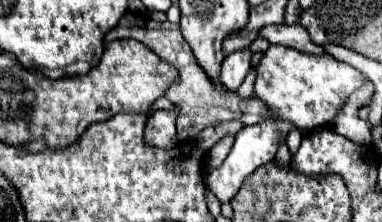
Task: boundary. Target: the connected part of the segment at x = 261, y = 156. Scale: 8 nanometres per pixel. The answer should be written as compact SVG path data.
M262 121L258 125L250 125L250 127L242 127L236 135L236 141L234 141L234 147L230 151L230 155L226 157L226 161L220 165L220 167L208 167L204 169L204 181L206 185L210 187L210 191L224 203L224 201L230 201L238 189L242 187L244 179L248 175L252 175L260 165L268 163L274 159L276 155L276 149L278 149L278 143L280 143L280 137L282 133L288 133L292 127L292 123L286 123L286 121Z

